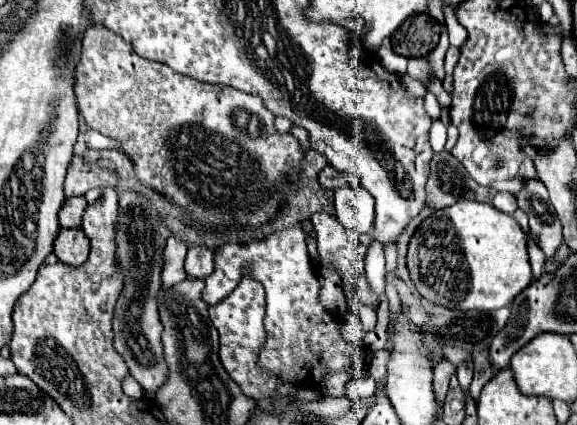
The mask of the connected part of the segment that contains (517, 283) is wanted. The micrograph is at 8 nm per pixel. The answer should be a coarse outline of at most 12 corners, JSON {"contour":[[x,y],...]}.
{"contour":[[456,202],[410,238],[422,298],[510,306],[532,282],[526,234],[492,204]]}

